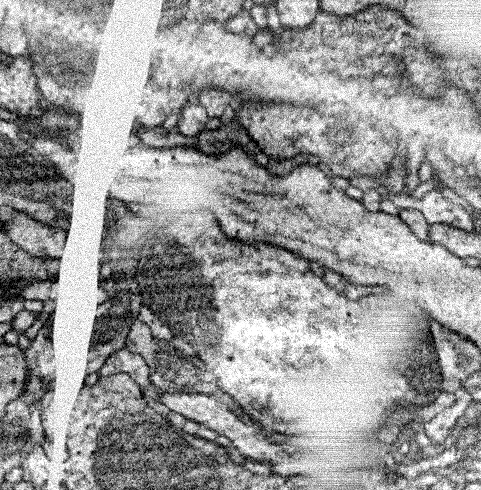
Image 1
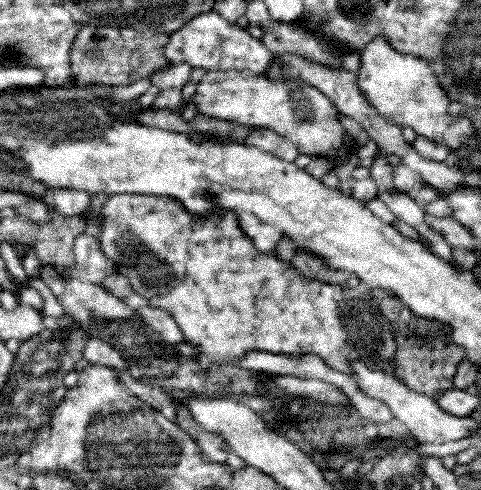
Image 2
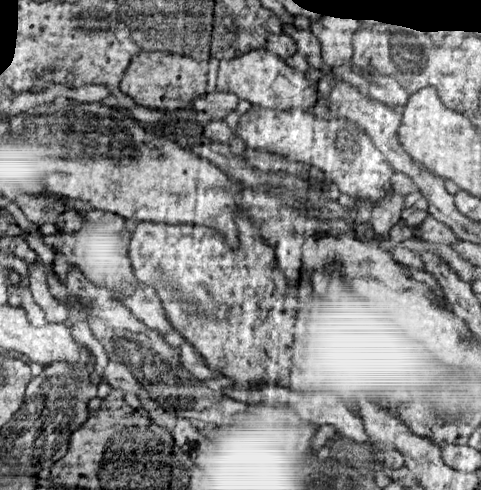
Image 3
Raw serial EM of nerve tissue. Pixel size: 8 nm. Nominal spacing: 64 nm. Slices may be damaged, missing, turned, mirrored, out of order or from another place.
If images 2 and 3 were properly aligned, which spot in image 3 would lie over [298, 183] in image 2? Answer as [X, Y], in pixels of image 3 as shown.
[335, 229]

